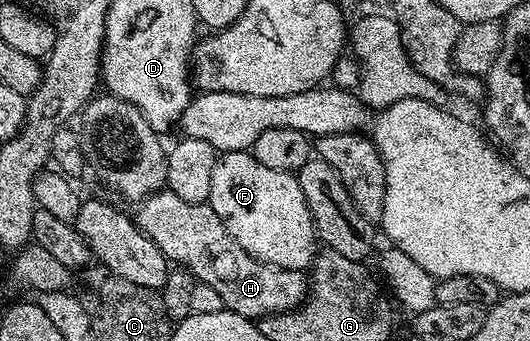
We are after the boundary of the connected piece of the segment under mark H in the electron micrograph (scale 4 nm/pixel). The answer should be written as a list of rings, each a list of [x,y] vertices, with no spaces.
[[[168,189],[154,191],[136,204],[135,222],[164,253],[170,264],[186,267],[198,284],[215,289],[228,310],[257,321],[266,315],[293,311],[309,297],[310,276],[305,271],[283,269],[251,257],[227,233],[220,217],[208,203],[183,201]]]

